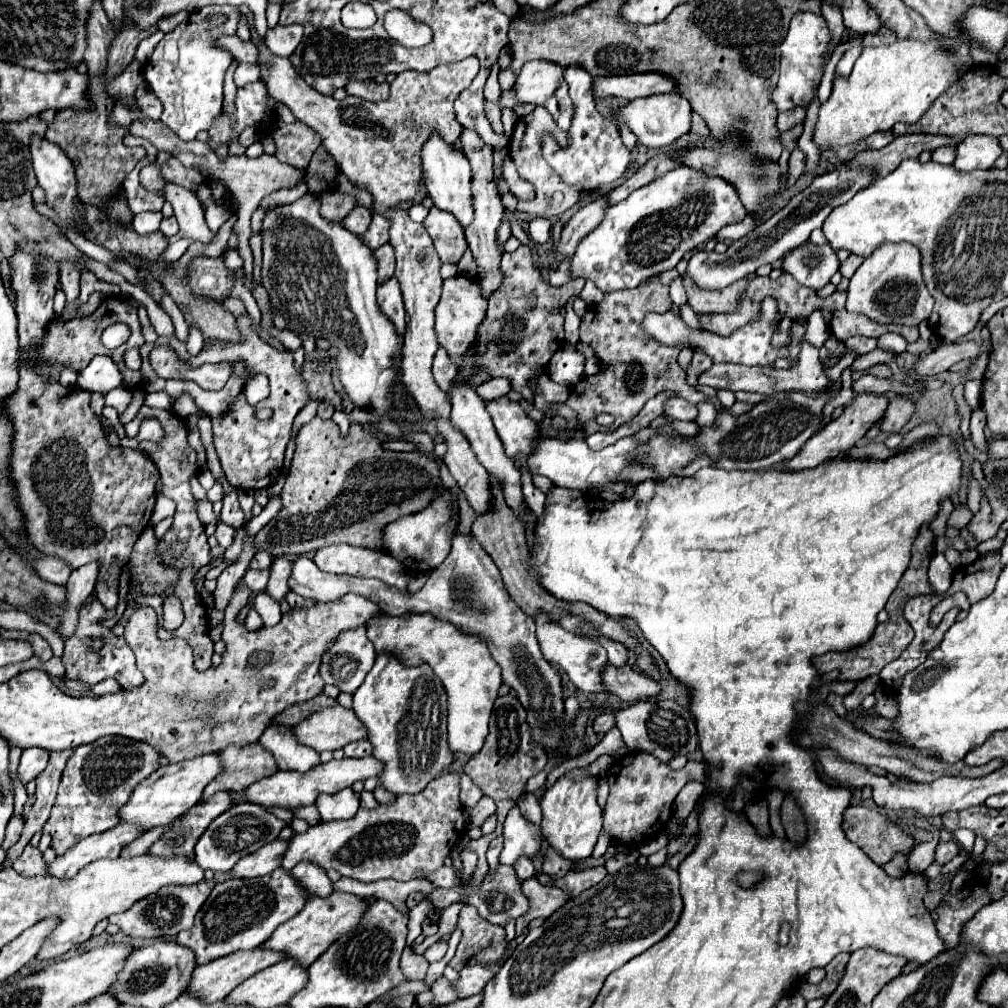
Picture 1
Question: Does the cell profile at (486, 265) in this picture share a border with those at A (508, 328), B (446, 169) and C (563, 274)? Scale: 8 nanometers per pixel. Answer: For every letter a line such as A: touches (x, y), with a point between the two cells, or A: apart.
A: touches (502, 277)
B: touches (470, 185)
C: apart

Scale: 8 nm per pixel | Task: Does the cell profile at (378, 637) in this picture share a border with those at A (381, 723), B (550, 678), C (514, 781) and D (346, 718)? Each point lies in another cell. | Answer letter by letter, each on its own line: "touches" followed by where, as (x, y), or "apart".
A: touches (439, 681)
B: touches (459, 629)
C: touches (488, 729)
D: apart

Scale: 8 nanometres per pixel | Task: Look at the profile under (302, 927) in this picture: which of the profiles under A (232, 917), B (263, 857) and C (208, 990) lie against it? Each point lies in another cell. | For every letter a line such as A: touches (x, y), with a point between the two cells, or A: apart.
A: touches (284, 921)
B: apart
C: touches (274, 950)

